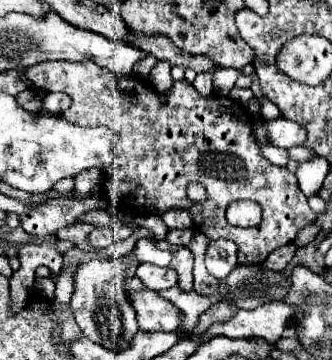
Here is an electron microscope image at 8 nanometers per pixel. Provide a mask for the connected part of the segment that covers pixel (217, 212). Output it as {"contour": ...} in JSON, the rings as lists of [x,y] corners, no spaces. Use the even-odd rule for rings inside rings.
{"contour":[[[91,60],[41,62],[31,68],[25,68],[23,78],[39,90],[69,94],[73,104],[69,106],[69,110],[63,112],[63,118],[67,122],[79,124],[79,126],[107,126],[109,130],[113,130],[115,160],[109,168],[103,170],[105,178],[102,186],[107,179],[113,182],[135,184],[135,192],[129,192],[129,200],[125,200],[127,206],[135,210],[145,210],[155,216],[163,216],[169,208],[185,208],[191,214],[197,230],[203,232],[209,240],[227,238],[237,244],[239,264],[263,262],[269,256],[269,252],[291,242],[289,228],[297,232],[299,228],[313,222],[313,212],[307,206],[307,198],[299,190],[297,176],[289,172],[289,168],[271,164],[261,154],[261,148],[251,134],[251,122],[247,114],[243,114],[245,108],[235,100],[231,100],[229,96],[219,96],[219,94],[201,96],[187,80],[175,80],[169,92],[165,94],[165,102],[161,102],[161,96],[159,92],[155,92],[153,86],[139,82],[139,78],[133,78],[133,76],[127,76],[127,80],[115,80],[115,76],[107,72],[107,68],[99,68],[97,64],[91,64]],[[191,180],[197,180],[207,188],[209,198],[203,204],[191,204],[191,200],[187,200],[185,188]],[[241,198],[255,200],[263,208],[263,220],[253,228],[231,226],[225,218],[225,208],[229,206],[229,202],[241,200]]]}

